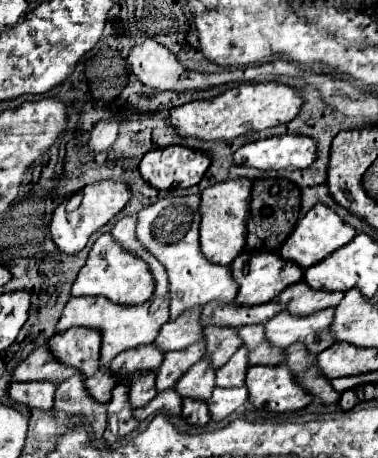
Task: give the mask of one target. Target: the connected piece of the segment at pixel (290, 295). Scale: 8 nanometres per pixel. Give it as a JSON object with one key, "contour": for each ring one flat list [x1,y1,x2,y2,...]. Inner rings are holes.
{"contour":[[300,281,300,283,284,289,284,293,280,293,280,297,278,297,278,303,284,307,284,311,288,311,296,317,306,317,306,315,312,315,326,307,336,307,342,301,342,297,344,297,344,293,340,293,340,291,332,291,332,293,314,291,304,281]]}

